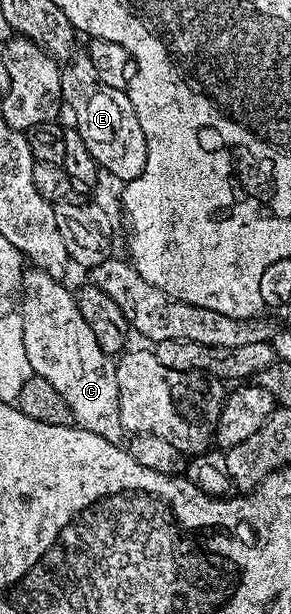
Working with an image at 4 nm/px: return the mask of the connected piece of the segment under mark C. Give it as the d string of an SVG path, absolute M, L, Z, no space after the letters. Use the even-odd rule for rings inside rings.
M42 270L31 271L25 275L24 282L34 290L27 292L20 309L24 320L24 348L28 351L31 371L60 392L71 408L75 423L82 429L96 432L96 436L104 436L109 442L121 443L124 431L118 407L115 359L96 344L92 328L84 324L84 316L80 316L80 308L76 308L74 294Z

